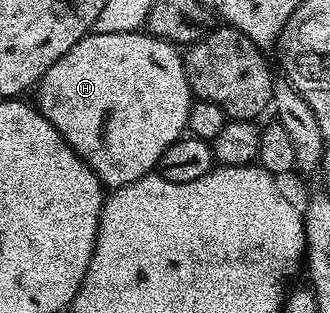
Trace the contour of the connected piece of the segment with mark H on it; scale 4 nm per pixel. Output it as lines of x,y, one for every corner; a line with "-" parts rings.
137,31
85,34
70,52
50,64
35,87
35,94
34,105
41,116
54,124
66,144
70,144
72,151
108,188
134,184
134,180
146,177
159,167
162,152
185,137
194,101
186,80
183,53
166,38

